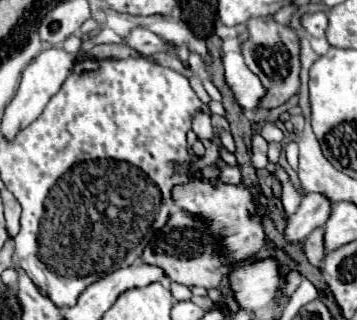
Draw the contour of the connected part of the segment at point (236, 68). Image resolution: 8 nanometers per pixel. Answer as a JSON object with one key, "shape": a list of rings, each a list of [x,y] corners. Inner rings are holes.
{"shape":[[[223,52],[221,60],[225,68],[225,82],[231,88],[235,102],[241,106],[243,112],[255,110],[267,92],[259,76],[255,76],[247,68],[241,52]]]}

